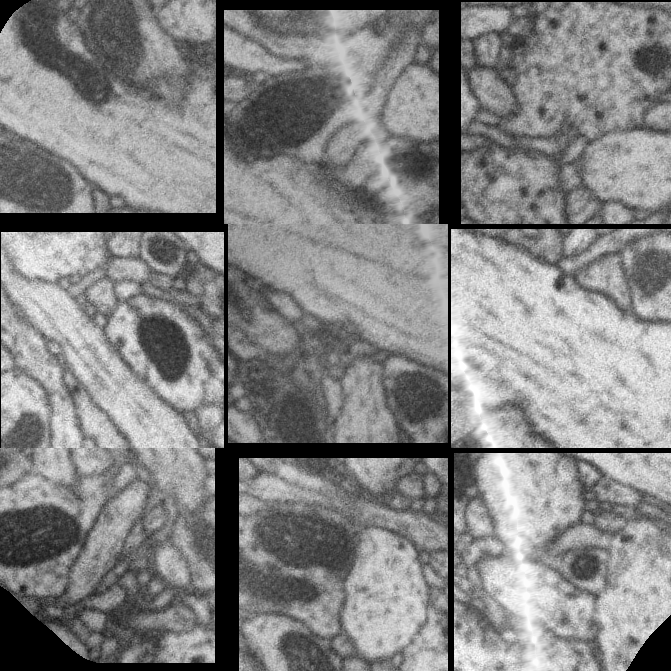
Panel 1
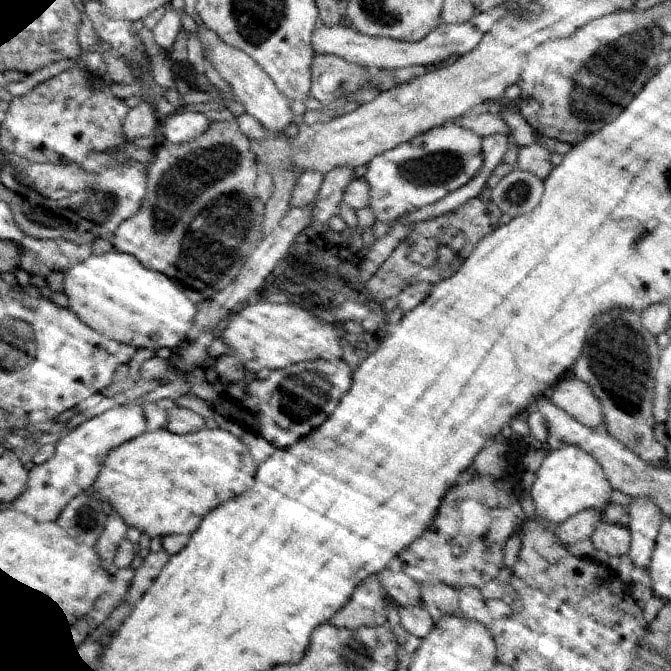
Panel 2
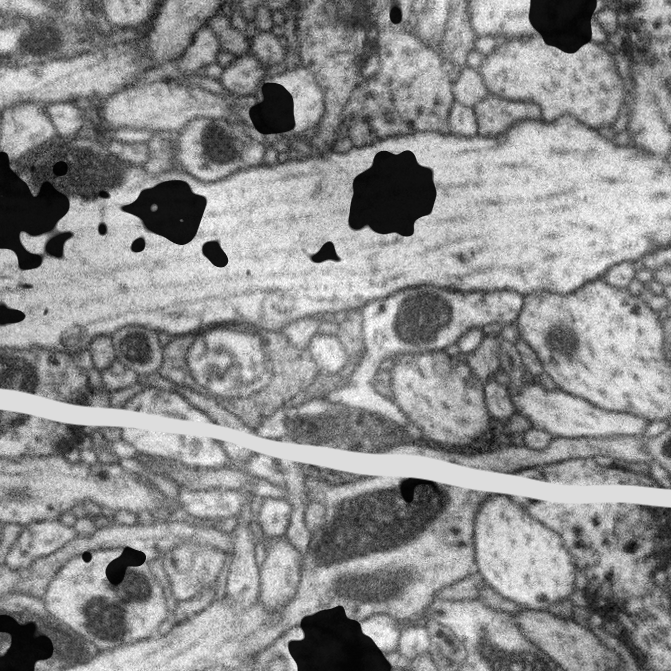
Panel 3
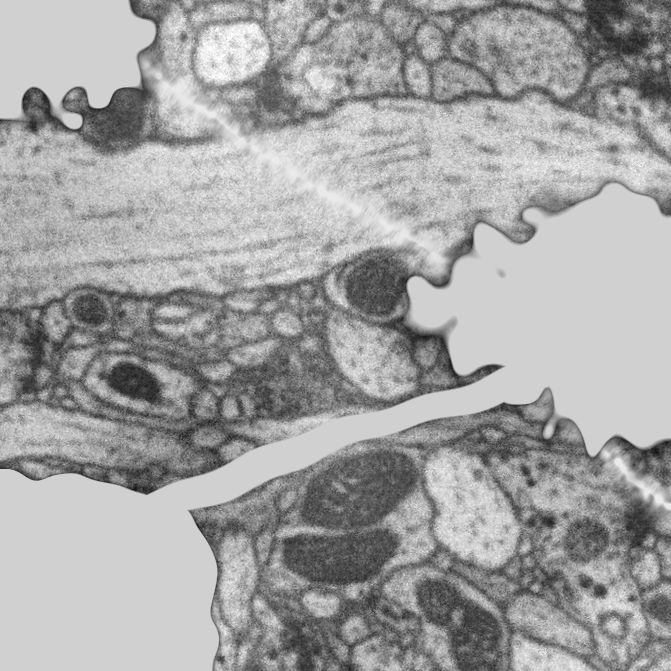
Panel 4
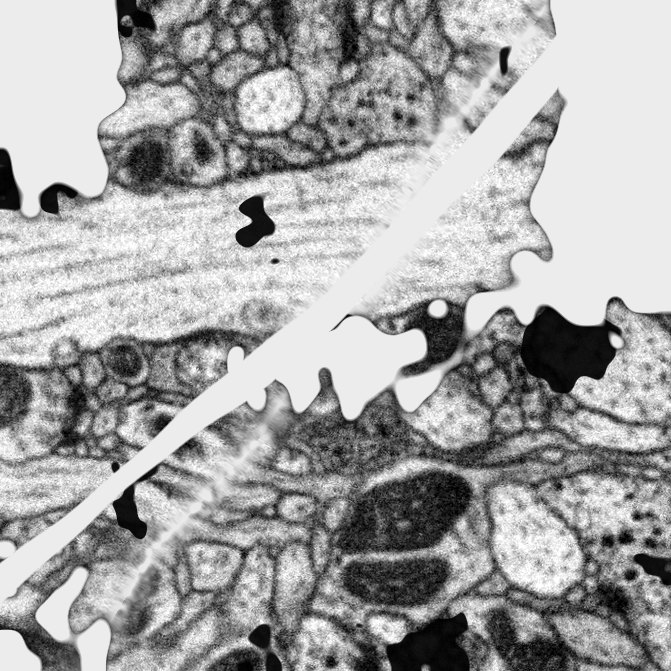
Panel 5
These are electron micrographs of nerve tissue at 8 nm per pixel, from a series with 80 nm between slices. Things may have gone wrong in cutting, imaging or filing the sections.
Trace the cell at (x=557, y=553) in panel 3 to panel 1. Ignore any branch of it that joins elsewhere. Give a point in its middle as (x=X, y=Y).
(x=386, y=604)

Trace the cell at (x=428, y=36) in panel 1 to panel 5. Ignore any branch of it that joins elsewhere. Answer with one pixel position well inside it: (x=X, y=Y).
(x=196, y=39)

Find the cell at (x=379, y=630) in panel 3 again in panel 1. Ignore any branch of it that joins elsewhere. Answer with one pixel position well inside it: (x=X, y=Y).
(x=170, y=567)

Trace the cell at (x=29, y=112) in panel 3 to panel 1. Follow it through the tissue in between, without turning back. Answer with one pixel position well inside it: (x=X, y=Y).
(x=192, y=16)

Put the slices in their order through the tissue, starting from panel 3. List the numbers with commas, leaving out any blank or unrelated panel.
3, 5, 4, 2, 1

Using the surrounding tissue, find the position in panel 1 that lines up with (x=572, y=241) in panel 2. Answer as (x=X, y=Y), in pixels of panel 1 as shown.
(x=188, y=168)

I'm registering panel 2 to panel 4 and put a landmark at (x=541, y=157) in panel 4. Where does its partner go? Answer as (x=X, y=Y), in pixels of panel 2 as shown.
(x=256, y=601)

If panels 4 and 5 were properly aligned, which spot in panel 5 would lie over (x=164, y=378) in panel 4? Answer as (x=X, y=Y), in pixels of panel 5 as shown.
(x=219, y=444)

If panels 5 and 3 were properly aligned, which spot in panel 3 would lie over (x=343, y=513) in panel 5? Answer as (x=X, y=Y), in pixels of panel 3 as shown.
(x=327, y=519)

